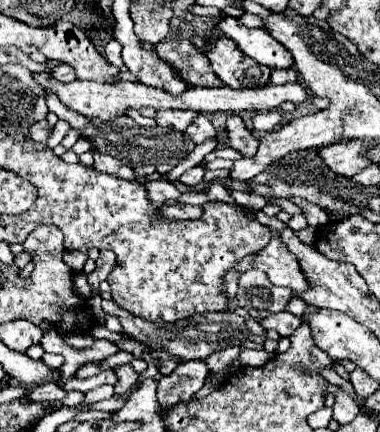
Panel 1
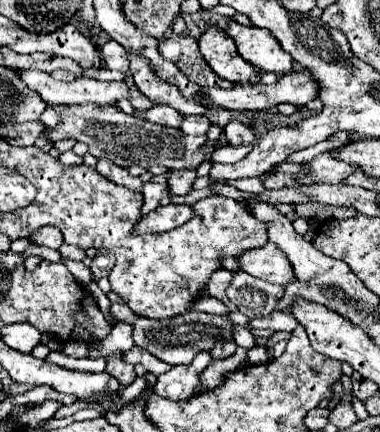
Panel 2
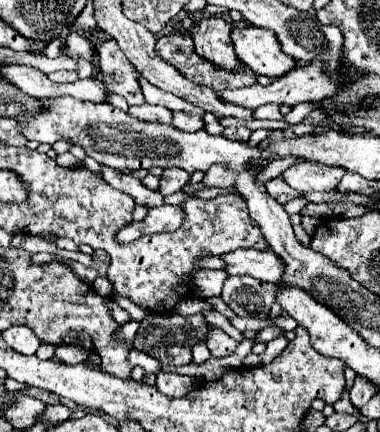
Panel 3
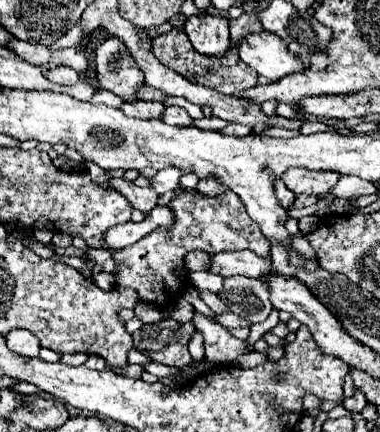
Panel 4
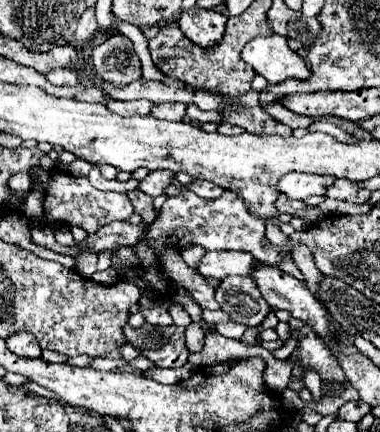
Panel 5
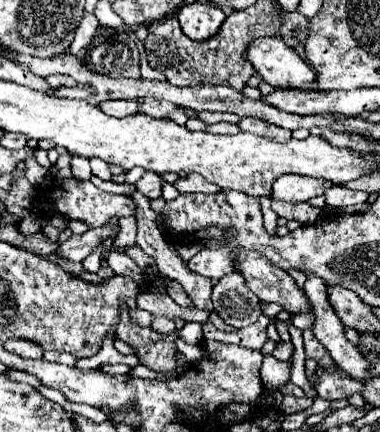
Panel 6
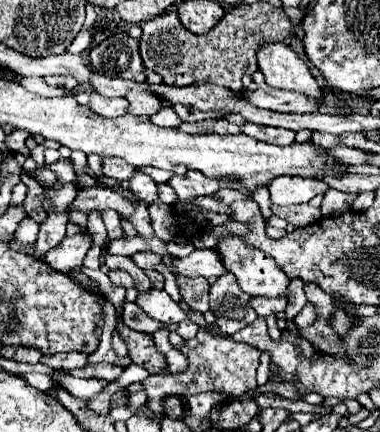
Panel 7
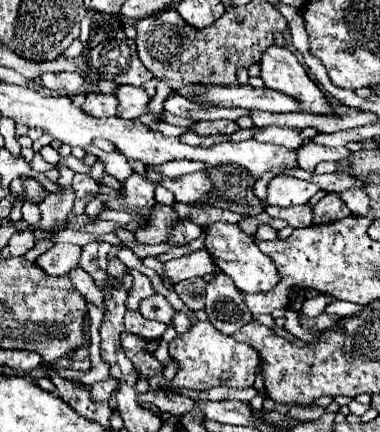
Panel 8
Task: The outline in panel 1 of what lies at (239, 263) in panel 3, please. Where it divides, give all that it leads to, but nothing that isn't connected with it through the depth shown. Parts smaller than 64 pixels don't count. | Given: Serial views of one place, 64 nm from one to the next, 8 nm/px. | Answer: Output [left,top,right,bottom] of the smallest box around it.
[252,230,306,292]

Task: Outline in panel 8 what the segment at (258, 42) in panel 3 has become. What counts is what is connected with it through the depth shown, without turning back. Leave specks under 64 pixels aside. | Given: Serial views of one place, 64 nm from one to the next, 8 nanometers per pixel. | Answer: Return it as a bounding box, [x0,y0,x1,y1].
[260,46,334,116]

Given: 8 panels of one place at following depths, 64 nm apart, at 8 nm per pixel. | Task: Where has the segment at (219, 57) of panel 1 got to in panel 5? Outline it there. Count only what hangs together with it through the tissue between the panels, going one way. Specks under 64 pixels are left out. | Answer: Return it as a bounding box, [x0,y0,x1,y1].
[178,6,226,46]

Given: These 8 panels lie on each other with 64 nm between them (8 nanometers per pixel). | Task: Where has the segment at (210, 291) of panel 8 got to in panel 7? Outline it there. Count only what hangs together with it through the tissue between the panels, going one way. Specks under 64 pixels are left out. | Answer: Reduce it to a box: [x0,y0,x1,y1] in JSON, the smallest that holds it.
[210,272,256,336]

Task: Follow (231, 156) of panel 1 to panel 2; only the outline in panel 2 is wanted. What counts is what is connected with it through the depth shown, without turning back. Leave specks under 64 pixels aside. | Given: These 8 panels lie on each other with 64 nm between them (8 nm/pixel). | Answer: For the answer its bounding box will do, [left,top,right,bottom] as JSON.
[211,136,259,164]

